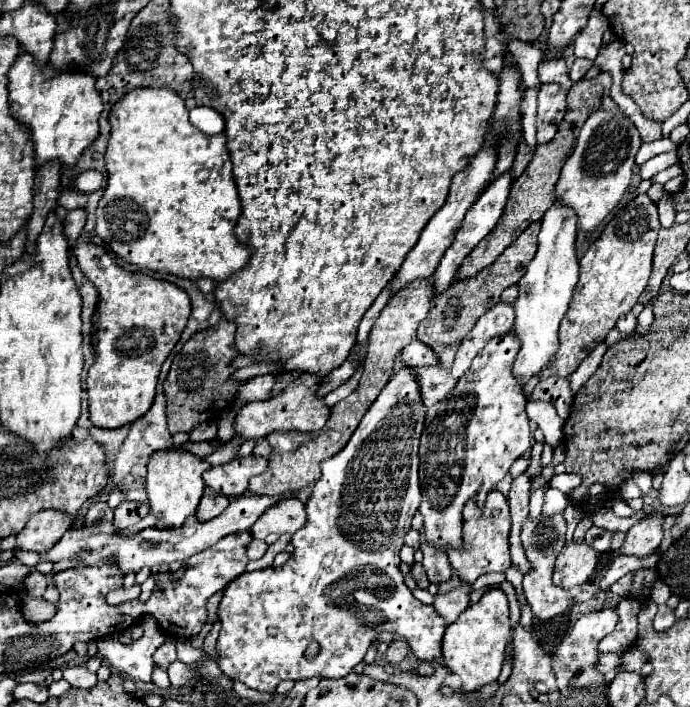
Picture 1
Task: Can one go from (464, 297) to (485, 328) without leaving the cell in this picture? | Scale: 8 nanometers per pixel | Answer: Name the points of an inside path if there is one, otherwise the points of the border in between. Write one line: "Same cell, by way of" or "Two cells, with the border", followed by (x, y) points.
Two cells, with the border (450, 371), (463, 338), (466, 338), (467, 334), (473, 330), (477, 320), (489, 312), (489, 310), (492, 310), (493, 306), (500, 301)

